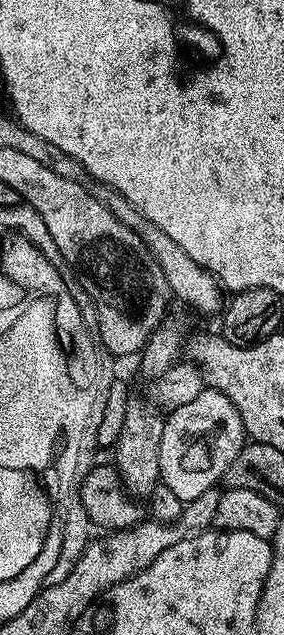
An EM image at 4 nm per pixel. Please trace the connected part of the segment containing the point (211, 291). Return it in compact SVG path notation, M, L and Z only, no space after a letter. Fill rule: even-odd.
M94 184L89 187L89 192L92 196L96 196L96 200L103 202L121 222L128 224L128 228L132 228L141 236L146 246L156 256L157 263L164 271L164 278L168 280L170 293L177 301L179 298L184 305L192 306L204 314L216 313L215 315L217 315L223 309L222 285L212 274L209 274L204 268L200 268L200 264L196 264L196 260L192 260L192 256L188 256L188 252L184 252L184 248L180 248L180 244L176 244L172 240L172 236L166 236L160 228L156 228L147 218L143 218L142 213L132 204L128 204L128 200L124 200L124 196L120 196L120 192L116 192L112 187L105 184Z

